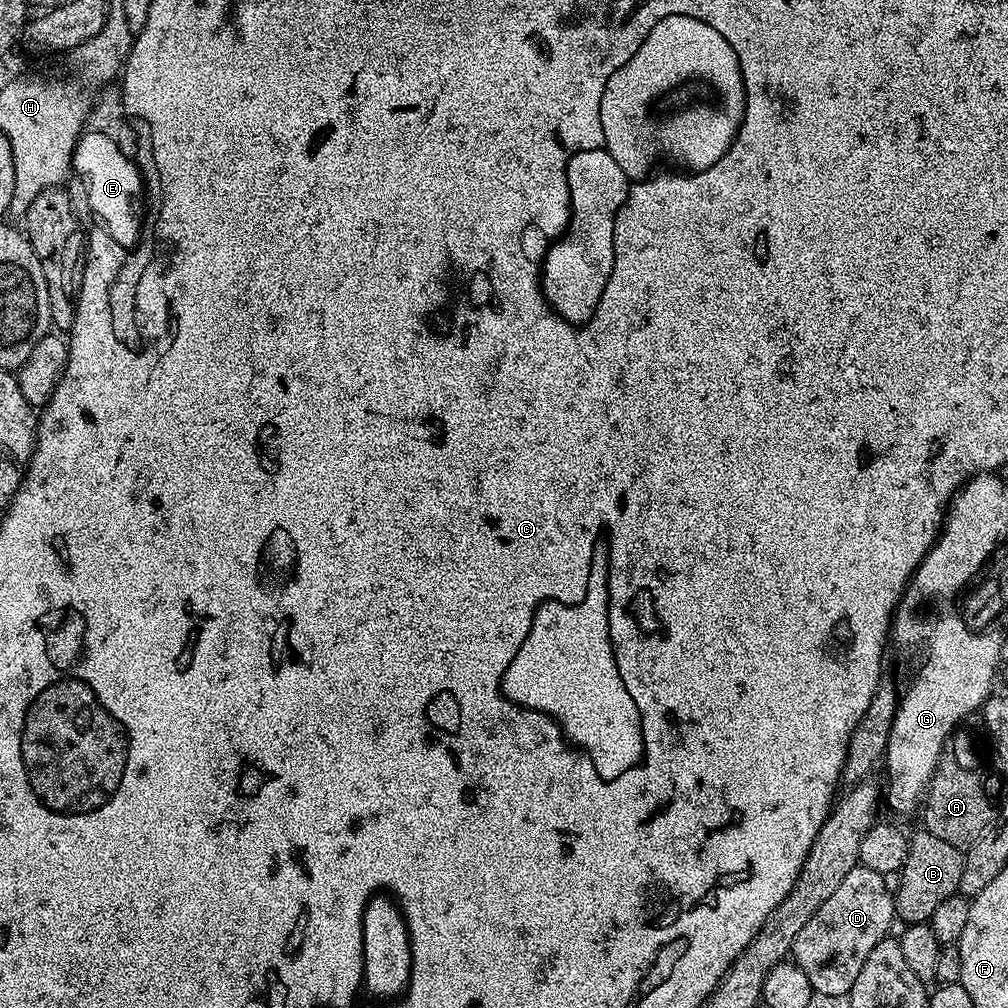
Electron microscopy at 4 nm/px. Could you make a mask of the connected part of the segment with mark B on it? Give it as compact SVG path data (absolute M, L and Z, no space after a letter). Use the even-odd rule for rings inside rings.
M927 830L912 832L908 842L906 862L898 873L900 885L894 888L896 916L904 919L905 925L922 924L931 921L934 909L946 898L957 895L960 891L964 852L950 846L950 842L942 842L942 838L934 838Z

